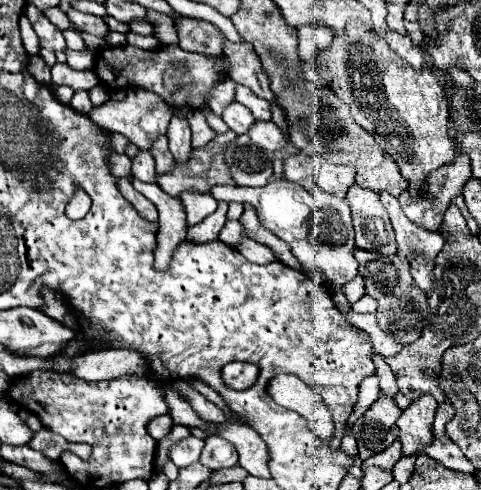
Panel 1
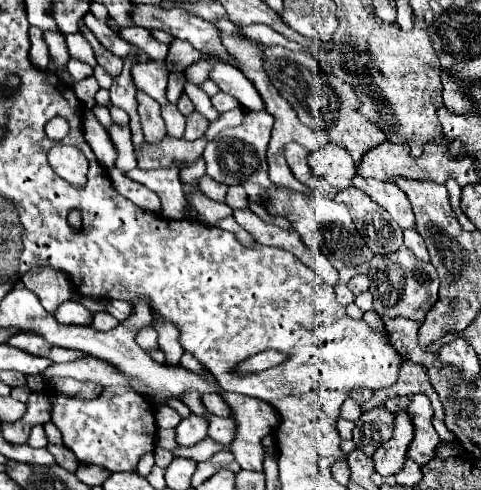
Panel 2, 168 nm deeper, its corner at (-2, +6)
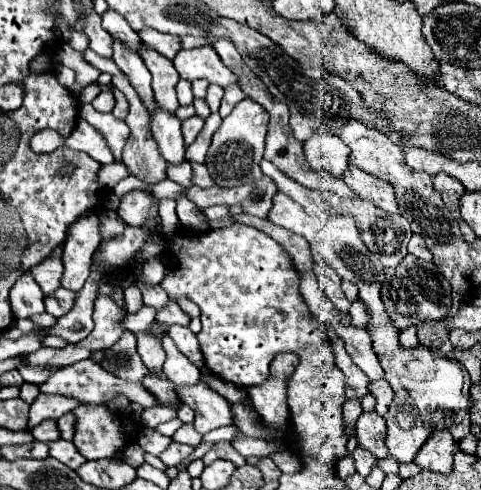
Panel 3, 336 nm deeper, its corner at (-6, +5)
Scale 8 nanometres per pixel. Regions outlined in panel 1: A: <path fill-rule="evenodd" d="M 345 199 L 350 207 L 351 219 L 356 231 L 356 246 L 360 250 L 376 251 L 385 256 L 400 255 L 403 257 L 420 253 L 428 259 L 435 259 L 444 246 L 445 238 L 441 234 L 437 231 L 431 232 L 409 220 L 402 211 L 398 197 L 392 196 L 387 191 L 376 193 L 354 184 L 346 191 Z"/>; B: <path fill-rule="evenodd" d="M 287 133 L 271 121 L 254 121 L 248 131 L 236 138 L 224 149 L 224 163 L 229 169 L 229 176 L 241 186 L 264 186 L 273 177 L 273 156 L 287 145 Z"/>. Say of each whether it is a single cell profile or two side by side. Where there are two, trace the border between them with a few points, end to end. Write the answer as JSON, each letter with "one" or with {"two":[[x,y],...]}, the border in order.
{"A":{"two":[[376,193],[379,195],[380,202],[387,212],[397,245],[397,254]]},"B":"one"}

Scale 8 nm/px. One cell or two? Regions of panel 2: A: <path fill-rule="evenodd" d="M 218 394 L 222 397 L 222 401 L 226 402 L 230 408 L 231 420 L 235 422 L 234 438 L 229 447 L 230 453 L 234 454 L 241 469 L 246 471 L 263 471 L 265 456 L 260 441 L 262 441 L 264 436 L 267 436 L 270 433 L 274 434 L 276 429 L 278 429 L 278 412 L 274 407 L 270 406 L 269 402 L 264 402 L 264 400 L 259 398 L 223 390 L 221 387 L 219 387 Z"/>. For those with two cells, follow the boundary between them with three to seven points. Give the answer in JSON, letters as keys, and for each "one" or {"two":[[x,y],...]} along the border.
{"A":"one"}

